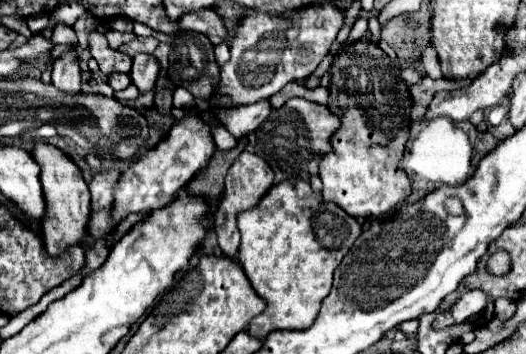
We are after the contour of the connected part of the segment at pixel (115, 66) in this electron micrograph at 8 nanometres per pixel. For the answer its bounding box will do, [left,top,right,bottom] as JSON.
[90,31,132,77]

